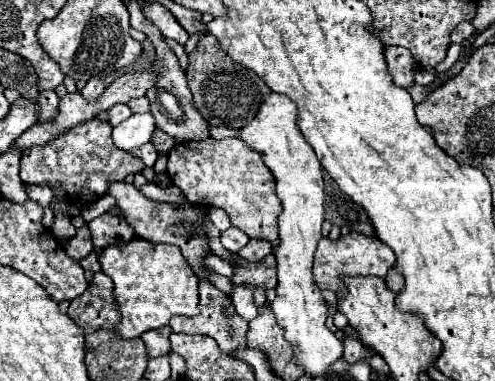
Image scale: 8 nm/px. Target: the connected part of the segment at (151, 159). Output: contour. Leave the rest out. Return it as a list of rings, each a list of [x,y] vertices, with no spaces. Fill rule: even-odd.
[[[145,143],[145,145],[137,147],[137,149],[133,149],[131,153],[133,153],[135,157],[143,159],[143,163],[145,163],[147,167],[153,167],[155,161],[157,161],[157,149],[155,149],[151,143]]]

